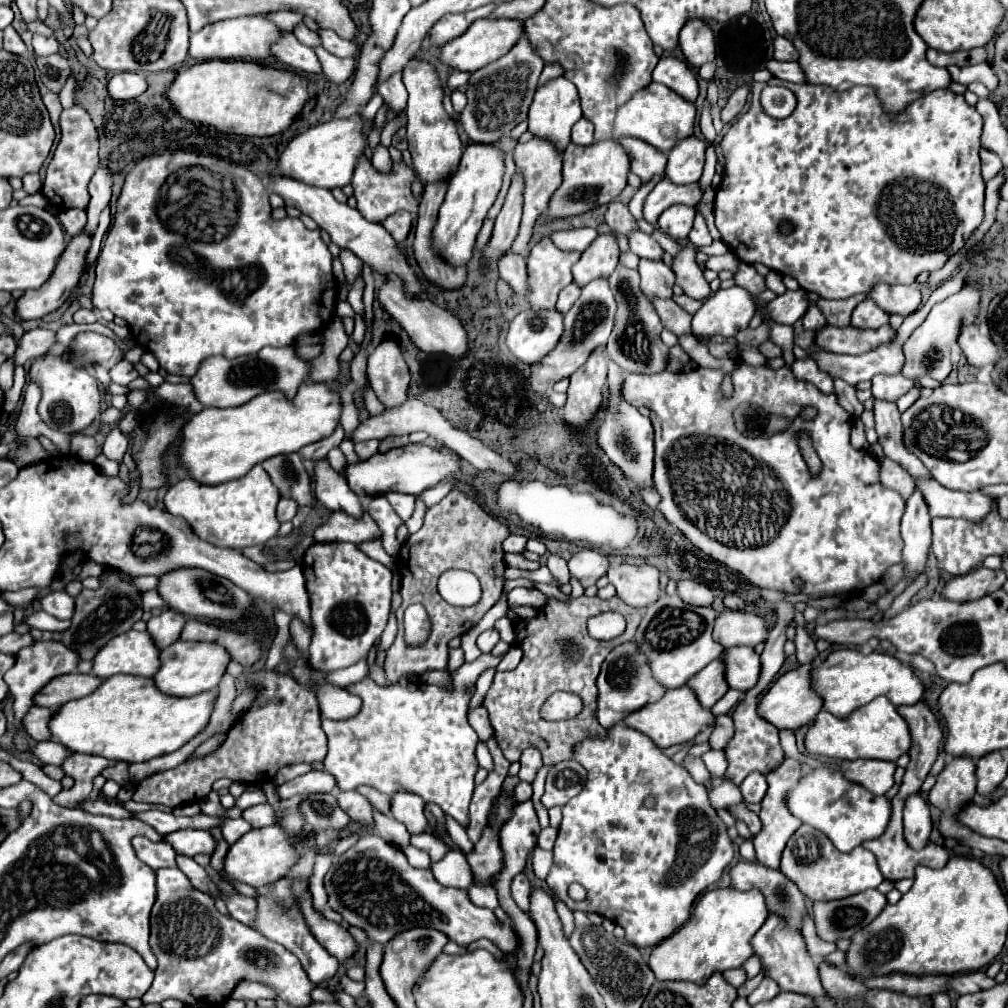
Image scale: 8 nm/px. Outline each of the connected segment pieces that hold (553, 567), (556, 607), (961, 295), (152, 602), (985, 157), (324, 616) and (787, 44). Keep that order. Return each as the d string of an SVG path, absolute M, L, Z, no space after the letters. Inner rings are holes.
M550 554L550 556L548 556L548 560L546 560L546 566L550 568L550 572L552 572L554 580L556 580L560 586L564 586L564 584L568 584L568 582L570 582L570 572L568 572L566 560L562 560L560 556Z
M580 596L568 604L550 598L534 618L524 620L524 636L518 638L518 646L524 648L522 662L510 670L510 672L496 672L492 688L486 692L482 706L490 714L490 724L494 728L494 738L498 746L502 748L506 760L518 762L520 754L526 748L538 748L542 752L542 760L546 766L552 766L562 760L572 758L572 750L578 742L592 736L604 736L604 728L596 720L596 678L600 674L600 666L606 658L606 654L622 644L634 638L638 624L640 624L640 612L628 604L624 604L618 596L610 600L600 600L598 596L588 598ZM602 612L620 612L626 618L626 630L624 634L612 638L612 640L594 640L588 636L586 620L590 616L602 614ZM556 690L566 690L578 694L586 702L586 710L578 714L578 718L570 722L546 722L540 718L540 706L544 700L554 694Z
M976 284L972 286L964 286L958 294L946 298L944 302L936 304L928 318L910 334L910 338L902 344L902 352L904 352L904 366L900 370L902 376L910 378L910 380L918 380L922 376L930 376L936 380L944 380L950 370L952 370L952 360L950 360L950 346L956 342L958 338L958 330L960 324L966 316L974 318L978 314L978 302L980 302L980 288Z
M148 590L148 592L142 592L142 606L144 610L156 610L156 608L164 608L166 602L158 596L156 590Z
M984 148L980 150L980 158L982 158L982 178L984 178L984 182L988 182L1002 170L1002 162L1000 162L1000 158L996 158L996 154L992 154Z
M314 542L304 552L302 570L312 602L314 626L312 644L306 652L310 658L308 666L330 672L366 660L388 622L392 572L350 542Z
M776 36L774 38L774 58L776 60L796 60L798 58L798 50L794 48L794 44L788 38Z

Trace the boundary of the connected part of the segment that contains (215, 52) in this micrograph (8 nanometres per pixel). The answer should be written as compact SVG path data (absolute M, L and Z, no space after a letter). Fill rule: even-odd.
M244 16L220 20L204 26L200 32L190 36L190 56L196 60L254 60L264 62L270 54L270 42L278 38L280 30L264 16Z

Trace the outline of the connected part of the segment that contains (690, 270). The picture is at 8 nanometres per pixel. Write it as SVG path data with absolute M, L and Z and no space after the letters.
M682 246L682 250L674 256L672 272L676 276L676 284L684 290L686 296L696 300L704 300L710 296L710 286L696 262L696 250L692 246Z

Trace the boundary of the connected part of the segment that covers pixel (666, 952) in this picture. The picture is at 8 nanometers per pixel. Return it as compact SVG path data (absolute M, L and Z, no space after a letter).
M708 890L696 902L690 920L684 926L680 926L672 936L654 946L648 966L660 982L672 980L704 984L714 972L724 972L726 968L740 968L752 956L750 938L766 918L768 910L758 890Z

